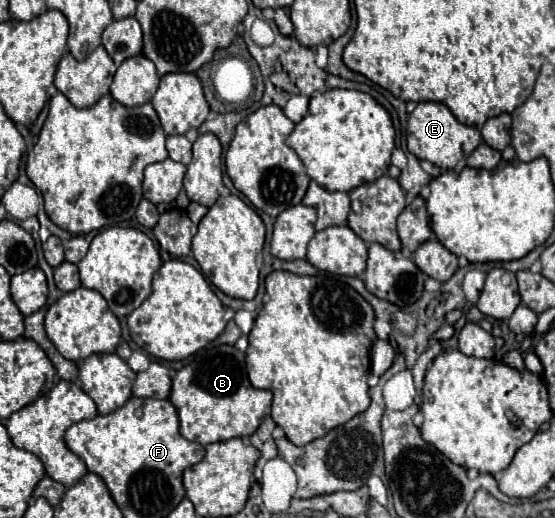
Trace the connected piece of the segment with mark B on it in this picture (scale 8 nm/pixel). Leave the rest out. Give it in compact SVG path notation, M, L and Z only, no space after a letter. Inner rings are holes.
M209 346L193 356L173 378L173 392L169 396L177 408L181 434L201 446L223 442L231 438L251 436L271 406L271 392L251 386L245 370L245 354L235 346Z

